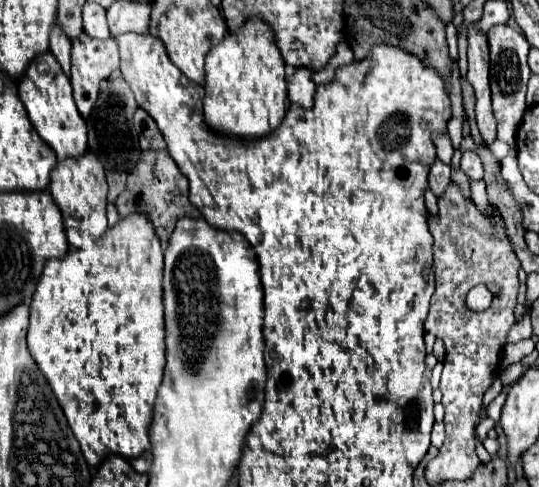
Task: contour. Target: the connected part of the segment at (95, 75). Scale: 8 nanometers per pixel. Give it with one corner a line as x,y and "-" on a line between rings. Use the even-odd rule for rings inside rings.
81,33
77,39
71,39
71,85
73,85
73,97
79,113
87,117
97,101
99,83
107,79
115,69
119,67
119,47
115,37
109,37
107,41
93,39
85,33

